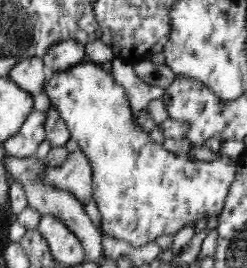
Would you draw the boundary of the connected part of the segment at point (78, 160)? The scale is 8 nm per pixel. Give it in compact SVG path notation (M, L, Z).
M81 151L69 152L65 161L58 166L44 167L44 183L68 191L84 206L92 197L92 167Z

